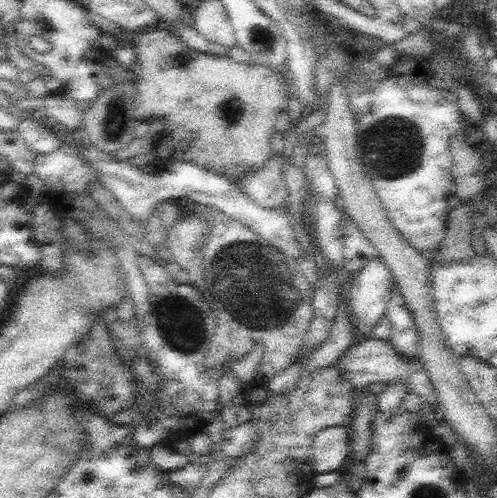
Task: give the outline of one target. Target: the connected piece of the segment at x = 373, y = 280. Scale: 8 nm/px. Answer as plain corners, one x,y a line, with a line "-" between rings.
382,258
362,266
360,274
348,280
351,283
348,292
351,322
357,340
362,342
373,336
374,328
387,315
396,280

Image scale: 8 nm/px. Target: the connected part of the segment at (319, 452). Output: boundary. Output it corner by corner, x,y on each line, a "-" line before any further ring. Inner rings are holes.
345,425
321,430
314,439
312,464
317,475
345,468
349,462
350,429

